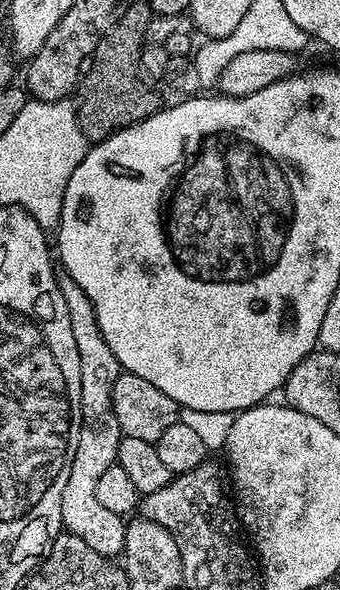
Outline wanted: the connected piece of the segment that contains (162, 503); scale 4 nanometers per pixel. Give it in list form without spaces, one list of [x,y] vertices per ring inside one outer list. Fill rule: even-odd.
[[[202,461],[193,467],[193,471],[172,476],[171,481],[161,487],[161,491],[142,494],[137,506],[142,516],[171,532],[181,551],[181,557],[191,557],[191,565],[207,565],[207,561],[211,561],[219,549],[227,549],[227,545],[231,545],[231,541],[235,541],[236,535],[241,532],[232,502],[229,497],[227,502],[227,497],[223,494],[224,474],[223,477],[219,474],[213,461]]]

